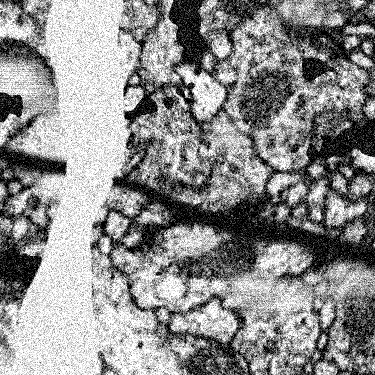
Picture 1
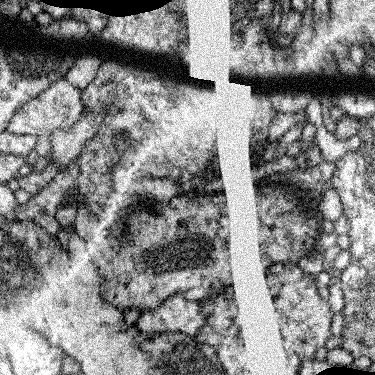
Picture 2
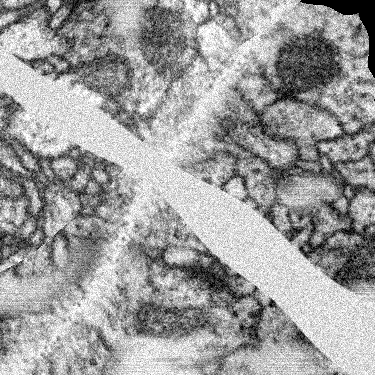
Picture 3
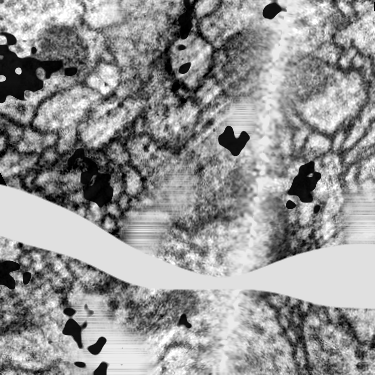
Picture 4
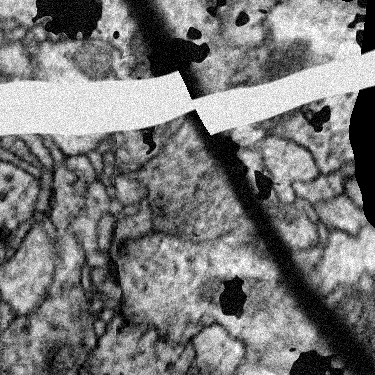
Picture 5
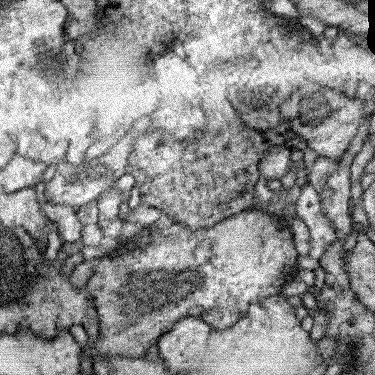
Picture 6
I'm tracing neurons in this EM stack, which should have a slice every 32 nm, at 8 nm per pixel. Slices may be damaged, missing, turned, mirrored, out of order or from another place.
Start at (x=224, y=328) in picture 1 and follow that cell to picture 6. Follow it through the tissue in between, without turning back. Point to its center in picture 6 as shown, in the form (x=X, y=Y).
(x=182, y=348)

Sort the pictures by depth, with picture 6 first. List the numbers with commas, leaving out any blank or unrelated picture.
6, 5, 4, 3, 2, 1

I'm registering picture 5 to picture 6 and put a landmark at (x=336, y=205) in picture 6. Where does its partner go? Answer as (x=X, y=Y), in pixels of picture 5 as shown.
(x=67, y=197)

